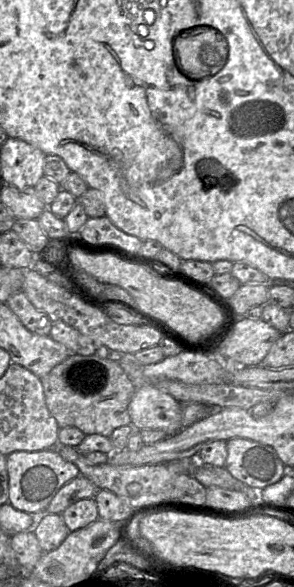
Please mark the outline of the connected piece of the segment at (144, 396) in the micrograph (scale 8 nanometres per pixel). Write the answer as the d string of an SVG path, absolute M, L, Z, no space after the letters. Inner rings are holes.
M152 384L138 386L129 403L134 429L163 430L168 435L182 428L182 403Z

